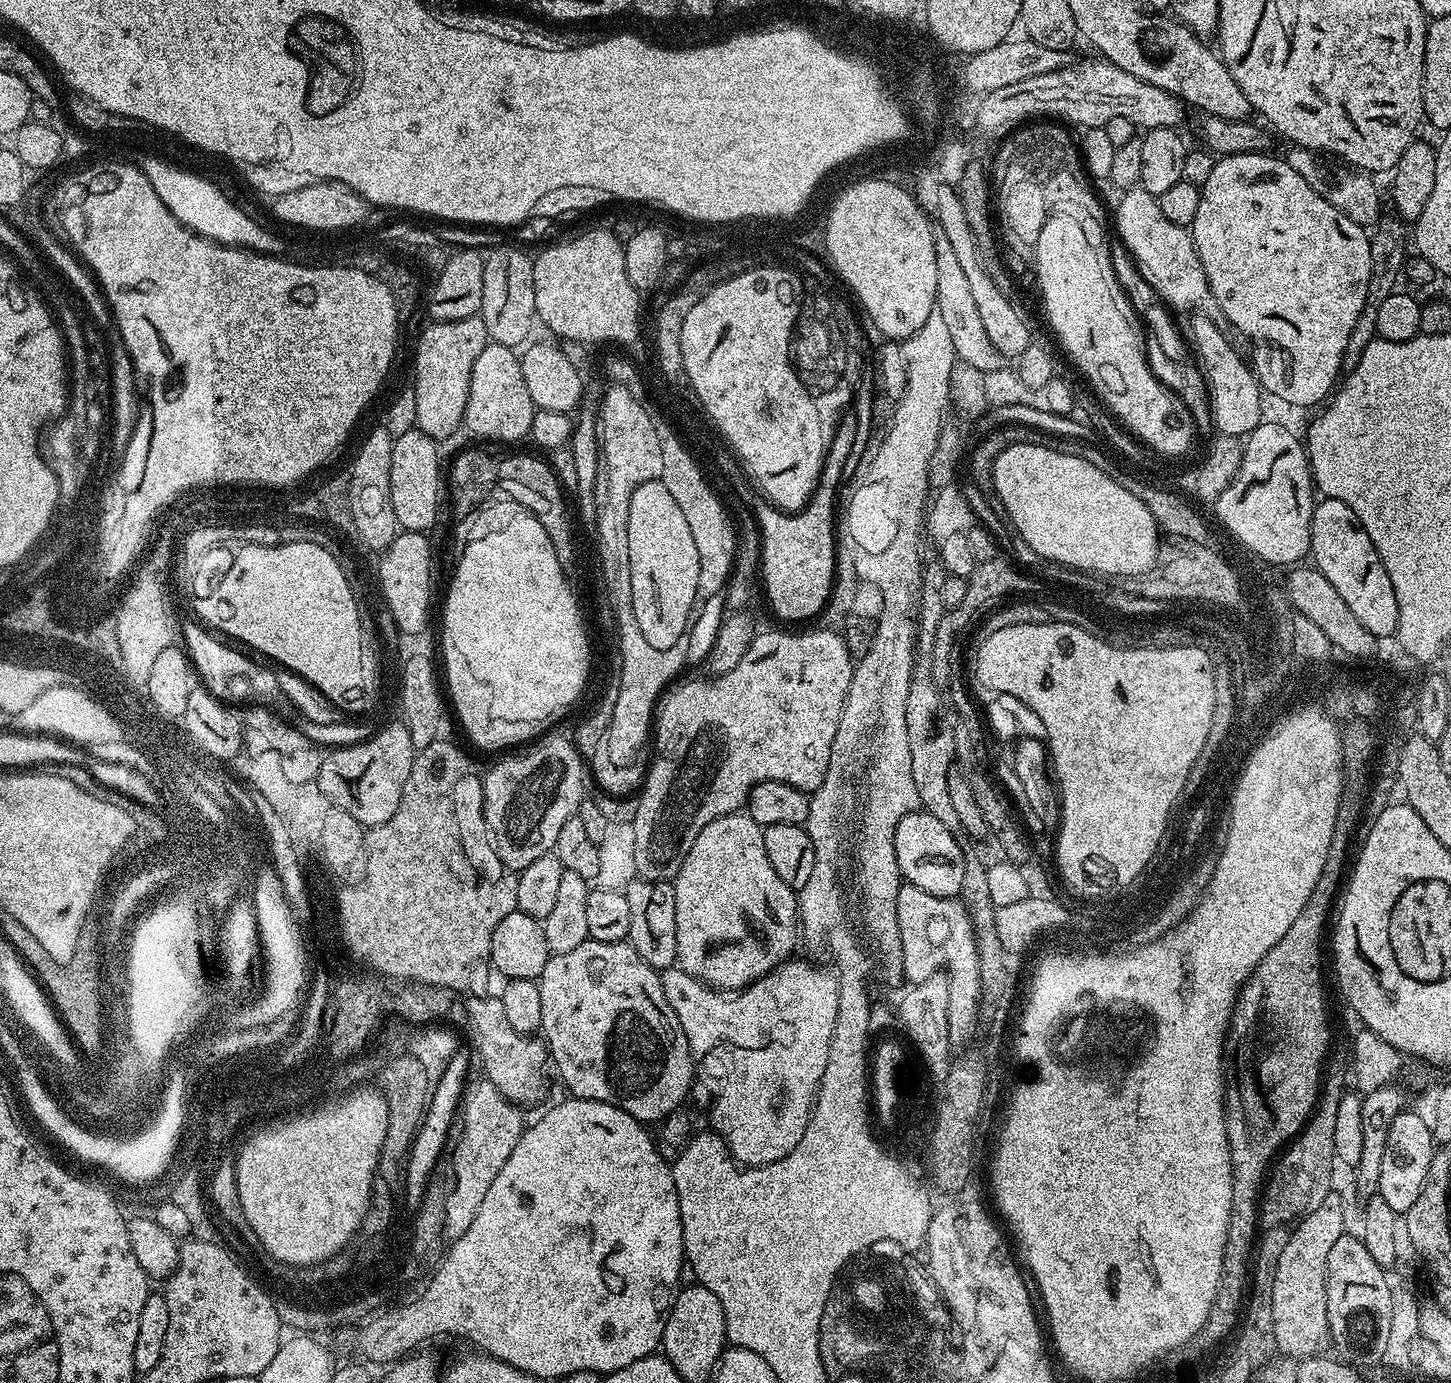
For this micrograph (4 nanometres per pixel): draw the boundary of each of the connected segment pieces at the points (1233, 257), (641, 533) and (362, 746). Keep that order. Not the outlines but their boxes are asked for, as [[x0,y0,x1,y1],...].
[[1190,152,1373,408],[629,486,698,648],[319,722,411,826]]

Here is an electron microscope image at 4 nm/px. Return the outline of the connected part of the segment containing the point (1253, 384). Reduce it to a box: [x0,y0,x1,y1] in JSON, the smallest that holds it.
[1186,315,1264,438]

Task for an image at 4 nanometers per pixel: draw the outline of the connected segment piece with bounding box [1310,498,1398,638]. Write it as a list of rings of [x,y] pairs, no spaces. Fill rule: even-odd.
[[[1324,498],[1312,509],[1312,546],[1310,556],[1315,567],[1327,578],[1330,586],[1342,594],[1346,606],[1377,638],[1395,637],[1398,626],[1398,598],[1394,598],[1394,586],[1390,586],[1390,574],[1370,542],[1370,534],[1358,522],[1354,510],[1346,502]]]

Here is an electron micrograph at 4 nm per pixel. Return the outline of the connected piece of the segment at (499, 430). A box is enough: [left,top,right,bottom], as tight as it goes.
[463,343,537,440]

